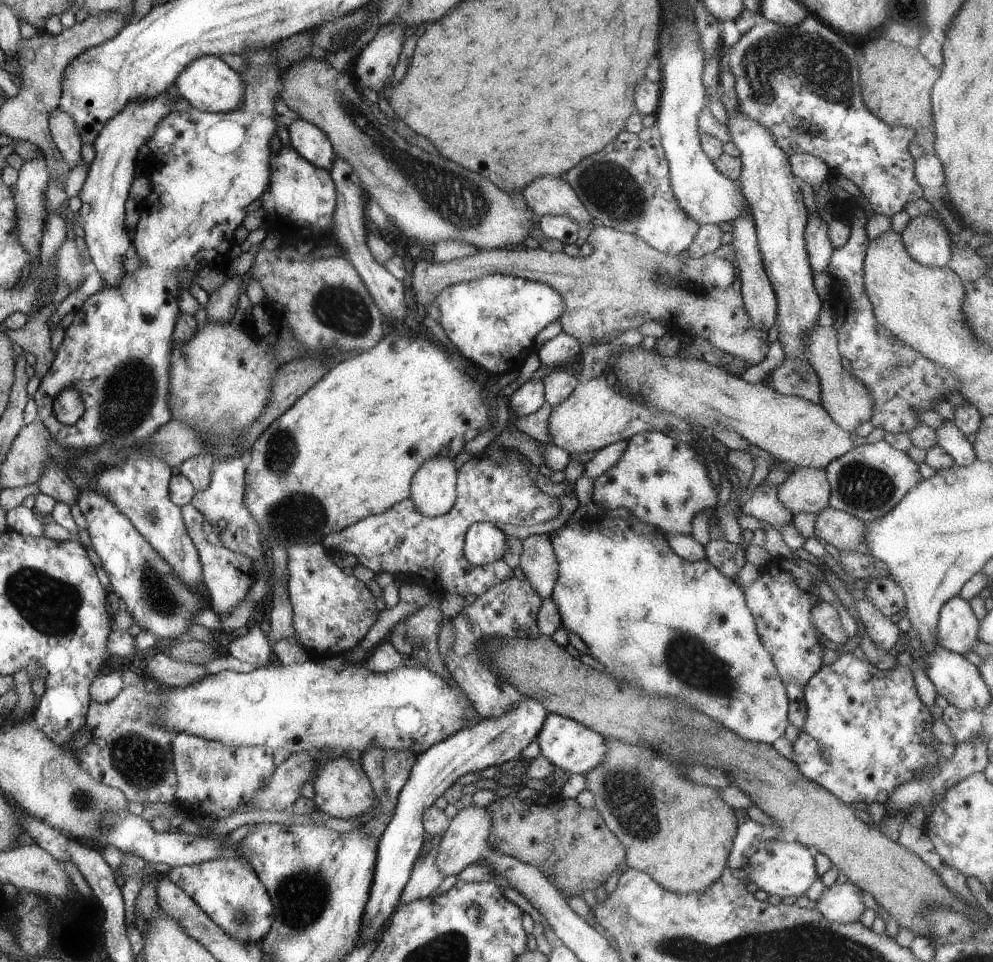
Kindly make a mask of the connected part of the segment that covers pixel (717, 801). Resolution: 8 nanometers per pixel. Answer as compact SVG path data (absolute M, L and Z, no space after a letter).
M612 738L606 739L606 746L608 746L608 752L604 756L604 762L598 764L598 768L590 770L590 773L585 775L587 782L587 790L590 791L596 799L595 810L604 818L606 827L616 838L624 850L626 850L626 864L628 868L632 870L638 870L644 874L648 874L656 884L660 884L664 890L674 892L676 894L696 894L696 892L704 892L708 888L714 885L714 882L722 876L724 870L728 867L729 855L734 843L734 836L738 829L738 820L734 815L734 810L720 798L720 794L713 787L696 784L690 782L684 774L684 767L681 764L674 764L666 758L660 757L654 750L648 750L644 746L636 746L636 744L624 744L624 742L618 742L618 740L612 740Z

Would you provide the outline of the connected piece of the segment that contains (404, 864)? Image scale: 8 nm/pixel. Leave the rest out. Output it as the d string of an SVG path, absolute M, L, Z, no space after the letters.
M522 696L510 712L504 712L496 718L481 718L472 728L464 728L416 755L416 764L412 766L406 785L398 794L394 816L378 843L374 882L359 931L362 932L362 940L372 942L378 936L380 928L384 926L382 922L390 916L390 912L394 912L404 886L410 881L414 864L421 856L424 840L428 840L422 823L424 812L433 806L460 776L488 767L498 767L511 759L519 758L522 750L536 740L548 714L550 712L546 710L546 706L528 696Z

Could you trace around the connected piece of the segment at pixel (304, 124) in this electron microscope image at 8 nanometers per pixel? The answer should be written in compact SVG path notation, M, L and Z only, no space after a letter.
M300 118L287 127L291 148L316 168L330 172L336 160L330 140L314 124Z

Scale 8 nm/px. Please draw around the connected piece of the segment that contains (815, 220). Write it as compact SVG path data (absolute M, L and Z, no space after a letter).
M818 211L809 214L805 230L805 245L814 273L827 271L828 262L835 249L827 233L827 226Z

